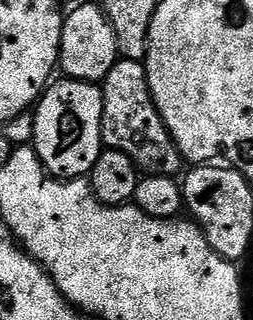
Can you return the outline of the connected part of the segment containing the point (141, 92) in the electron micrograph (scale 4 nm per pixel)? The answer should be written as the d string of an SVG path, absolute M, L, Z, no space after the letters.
M121 58L102 80L101 87L104 145L112 152L129 154L129 158L140 173L149 176L178 177L184 171L185 161L153 102L146 63L142 60Z

